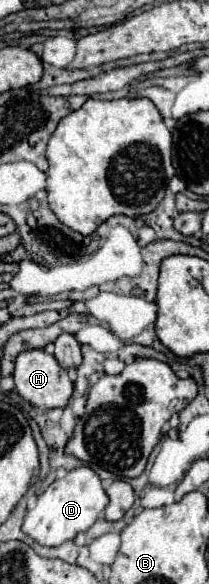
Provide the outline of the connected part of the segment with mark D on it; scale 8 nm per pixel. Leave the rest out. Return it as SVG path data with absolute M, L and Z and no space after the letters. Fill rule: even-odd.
M77 467L57 477L47 491L43 491L37 499L37 505L27 511L23 521L23 531L33 537L37 543L55 547L69 539L75 539L81 531L87 531L99 517L103 517L103 509L109 499L101 485L99 475L91 467Z

